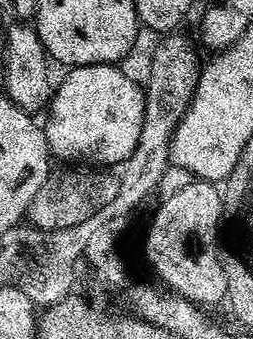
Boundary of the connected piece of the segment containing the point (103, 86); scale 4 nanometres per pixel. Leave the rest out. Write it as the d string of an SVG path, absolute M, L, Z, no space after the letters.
M108 63L72 67L65 72L67 75L63 77L62 84L58 83L53 88L53 96L44 115L44 130L46 146L55 160L75 159L78 165L119 165L136 149L145 121L146 97L143 88L138 88L120 68Z

